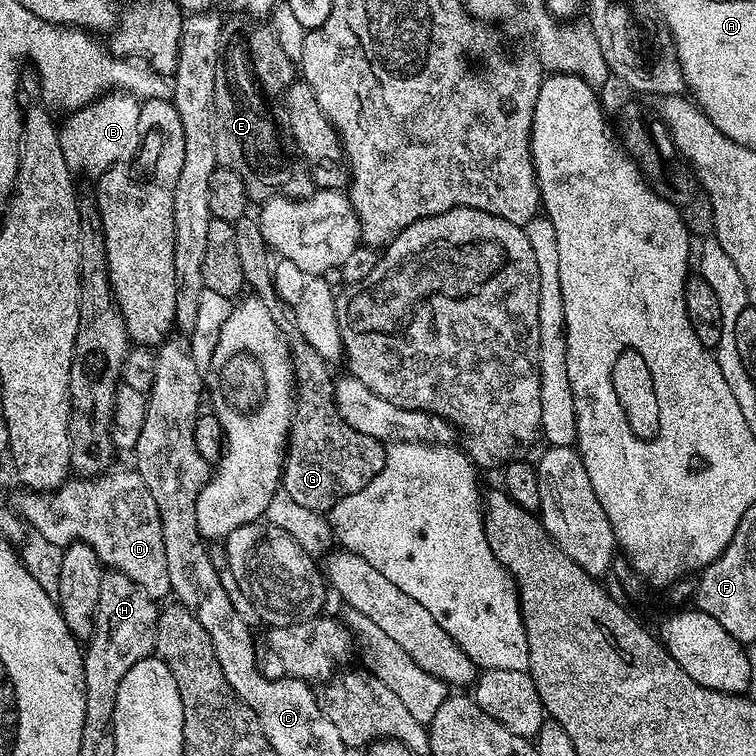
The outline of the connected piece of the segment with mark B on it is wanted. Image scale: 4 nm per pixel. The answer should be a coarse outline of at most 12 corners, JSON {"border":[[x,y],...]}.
{"border":[[109,92],[59,129],[75,177],[98,180],[142,143],[139,99]]}

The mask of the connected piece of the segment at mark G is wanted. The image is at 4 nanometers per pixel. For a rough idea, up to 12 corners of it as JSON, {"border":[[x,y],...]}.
{"border":[[259,219],[236,221],[244,283],[292,360],[282,488],[328,514],[384,469],[338,414],[329,361],[276,293]]}

